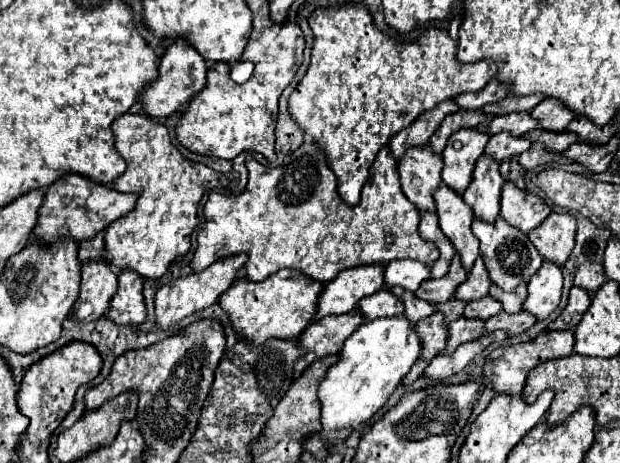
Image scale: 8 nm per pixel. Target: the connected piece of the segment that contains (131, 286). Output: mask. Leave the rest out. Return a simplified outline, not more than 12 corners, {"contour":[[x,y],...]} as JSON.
{"contour":[[123,269],[107,311],[121,325],[147,317],[141,275]]}

